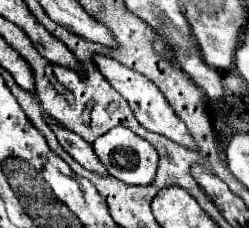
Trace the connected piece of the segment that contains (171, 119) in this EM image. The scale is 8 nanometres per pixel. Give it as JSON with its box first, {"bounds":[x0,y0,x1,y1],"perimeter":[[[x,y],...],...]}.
{"bounds":[91,54,195,148],"perimeter":[[[95,54],[95,56],[91,56],[91,60],[93,60],[95,66],[99,68],[99,72],[105,76],[105,80],[107,80],[125,100],[129,100],[129,106],[131,106],[135,118],[139,120],[139,124],[141,124],[143,128],[147,128],[147,130],[151,130],[151,132],[157,132],[157,134],[163,134],[163,136],[167,136],[169,140],[175,140],[175,142],[179,142],[179,144],[183,144],[183,146],[187,146],[187,148],[195,148],[195,142],[191,140],[191,136],[189,136],[189,132],[187,132],[187,126],[185,126],[185,124],[177,118],[177,114],[169,108],[169,104],[165,102],[165,98],[161,96],[161,92],[157,90],[157,86],[155,86],[149,78],[145,78],[145,76],[139,74],[139,72],[133,72],[131,68],[127,68],[127,66],[123,66],[121,62],[117,62],[117,60],[109,58],[109,56],[103,56],[103,54]]]}

